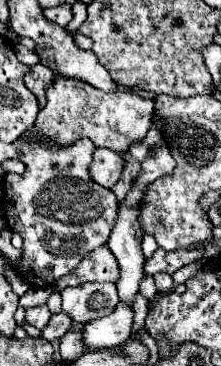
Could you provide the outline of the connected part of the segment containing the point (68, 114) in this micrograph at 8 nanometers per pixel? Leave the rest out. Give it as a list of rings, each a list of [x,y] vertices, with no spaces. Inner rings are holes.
[[[55,77],[55,83],[47,89],[47,105],[39,111],[35,125],[29,131],[25,131],[19,137],[19,141],[31,143],[31,145],[41,145],[41,147],[69,147],[75,141],[87,137],[95,143],[95,147],[107,147],[117,153],[127,153],[133,143],[141,143],[143,137],[147,135],[147,131],[151,127],[151,119],[153,119],[153,109],[155,109],[155,103],[151,99],[143,99],[143,97],[123,93],[123,91],[105,93],[105,91],[99,91],[77,79]]]

